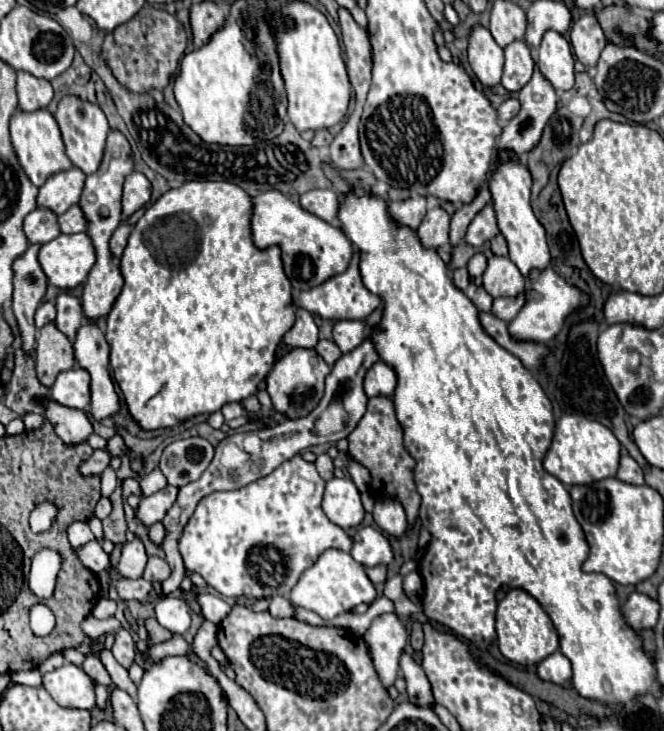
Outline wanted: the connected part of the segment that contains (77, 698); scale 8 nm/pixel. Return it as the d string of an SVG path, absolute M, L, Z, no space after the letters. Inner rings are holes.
M62 665L60 669L44 675L44 689L52 699L70 709L88 709L96 707L94 683L92 679L76 665Z

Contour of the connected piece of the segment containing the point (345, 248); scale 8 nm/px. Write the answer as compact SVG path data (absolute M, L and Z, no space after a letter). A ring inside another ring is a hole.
M264 191L254 199L252 213L252 235L254 245L266 249L270 245L280 245L284 271L296 291L306 291L318 287L326 279L344 273L352 259L352 243L340 227L310 215L310 211L302 209L292 199L284 197L280 191Z

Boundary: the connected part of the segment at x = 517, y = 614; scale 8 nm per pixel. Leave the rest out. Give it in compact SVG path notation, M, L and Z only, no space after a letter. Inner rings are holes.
M510 589L506 597L498 601L496 637L498 637L498 649L502 651L502 655L520 665L538 665L542 659L558 651L558 633L550 617L540 607L540 603L524 589Z

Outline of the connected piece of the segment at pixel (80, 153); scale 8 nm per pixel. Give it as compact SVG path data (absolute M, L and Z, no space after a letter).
M64 95L58 103L58 111L54 113L58 127L62 131L62 139L66 145L66 153L70 157L70 161L80 167L86 175L94 173L100 167L102 155L104 155L104 145L106 145L106 135L108 135L108 121L104 111L84 99L78 99L76 95Z

